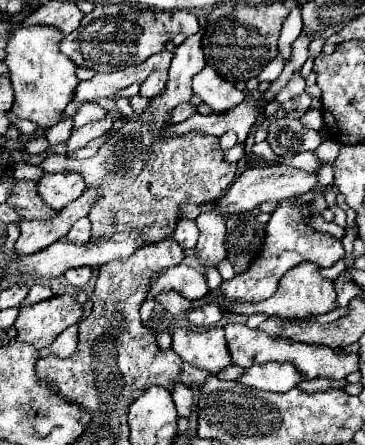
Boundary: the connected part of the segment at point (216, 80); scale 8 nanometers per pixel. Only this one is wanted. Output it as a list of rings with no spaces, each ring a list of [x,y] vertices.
[[[204,67],[195,75],[192,89],[214,113],[226,113],[244,101],[244,91],[236,89],[234,83],[226,83],[212,67]]]

